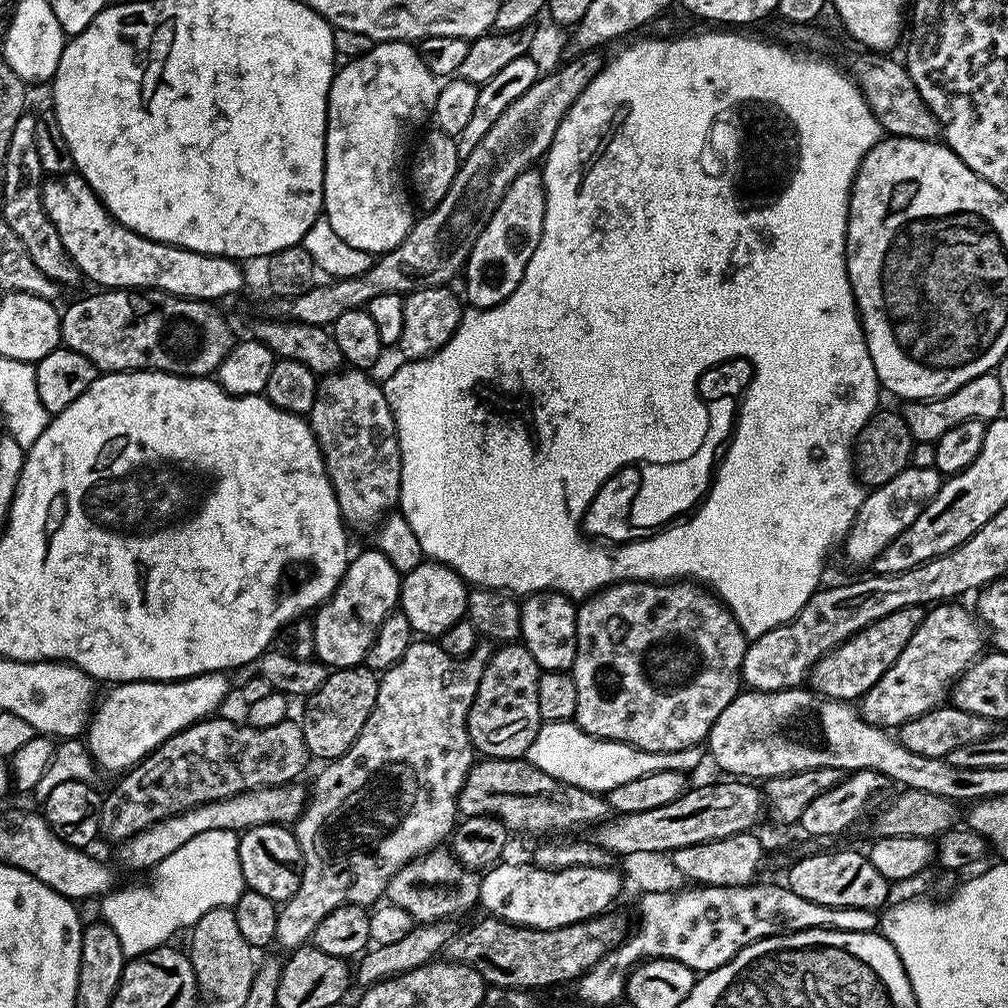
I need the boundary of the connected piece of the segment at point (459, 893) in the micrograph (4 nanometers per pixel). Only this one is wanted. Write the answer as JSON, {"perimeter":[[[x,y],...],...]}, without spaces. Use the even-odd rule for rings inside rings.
{"perimeter":[[[431,850],[393,874],[386,889],[386,900],[394,907],[406,910],[413,921],[421,924],[444,922],[456,918],[452,916],[466,911],[472,903],[475,905],[479,901],[480,879],[473,869],[459,864],[451,851]]]}

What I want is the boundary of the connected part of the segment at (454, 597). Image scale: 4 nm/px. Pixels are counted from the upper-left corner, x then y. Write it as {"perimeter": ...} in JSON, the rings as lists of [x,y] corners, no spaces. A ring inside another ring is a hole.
{"perimeter":[[[425,562],[414,566],[414,570],[403,573],[400,582],[399,611],[410,618],[413,633],[424,638],[438,638],[454,622],[465,619],[468,611],[469,585],[456,573],[453,568],[445,564]]]}

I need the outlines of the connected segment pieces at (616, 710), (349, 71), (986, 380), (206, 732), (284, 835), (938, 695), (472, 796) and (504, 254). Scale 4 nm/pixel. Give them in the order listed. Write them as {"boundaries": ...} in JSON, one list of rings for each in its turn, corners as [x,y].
{"boundaries":[[[[624,580],[587,597],[576,610],[576,657],[571,666],[574,686],[578,686],[578,710],[574,717],[583,732],[602,740],[617,740],[632,744],[647,752],[683,752],[692,750],[696,743],[707,741],[708,732],[714,726],[718,714],[730,706],[730,702],[742,688],[740,667],[750,640],[738,626],[734,614],[715,592],[696,582],[653,582],[650,580]]],[[[381,40],[373,43],[368,52],[362,53],[360,56],[349,59],[348,65],[341,67],[339,71],[332,77],[332,85],[328,91],[328,133],[324,139],[324,207],[323,215],[328,218],[330,225],[334,231],[342,238],[343,242],[349,243],[350,246],[356,247],[360,251],[369,254],[383,254],[393,252],[396,247],[406,238],[408,231],[412,229],[414,223],[414,215],[412,216],[412,208],[414,209],[414,200],[410,195],[409,189],[406,187],[406,172],[400,169],[400,163],[405,163],[408,148],[408,136],[412,136],[416,132],[416,128],[423,129],[424,123],[429,123],[430,117],[436,111],[436,103],[438,102],[438,94],[442,87],[441,81],[426,66],[426,62],[422,62],[420,57],[420,49],[415,43],[407,40]]],[[[995,371],[982,374],[978,378],[970,378],[966,386],[958,386],[945,396],[939,396],[933,400],[910,400],[903,405],[902,415],[910,426],[910,434],[913,441],[918,444],[936,444],[942,434],[953,429],[962,422],[971,420],[990,421],[1001,415],[1000,412],[1006,404],[1006,397],[1002,394],[1002,382]]],[[[209,718],[200,720],[196,724],[192,724],[186,730],[182,730],[178,734],[174,734],[162,746],[155,748],[153,752],[148,754],[145,760],[141,760],[134,768],[129,768],[127,772],[119,777],[120,780],[112,789],[109,790],[108,796],[106,795],[100,801],[100,836],[103,839],[112,840],[111,842],[119,842],[130,838],[134,834],[138,834],[142,830],[146,830],[150,826],[154,826],[158,822],[162,822],[166,818],[176,816],[179,812],[185,812],[191,808],[197,808],[199,804],[206,802],[214,802],[215,800],[225,800],[227,796],[237,796],[243,792],[249,792],[252,788],[271,788],[281,784],[291,784],[304,772],[304,767],[310,763],[308,755],[308,747],[306,746],[306,738],[302,736],[302,730],[299,723],[295,719],[289,718],[278,722],[278,726],[266,726],[265,728],[254,728],[247,722],[235,724],[232,720],[216,720],[217,718]]],[[[263,824],[248,828],[240,836],[238,858],[245,885],[251,891],[262,894],[262,898],[287,902],[300,888],[300,876],[304,873],[304,855],[291,827]]],[[[940,602],[925,611],[918,630],[914,630],[914,638],[906,642],[906,650],[902,650],[894,666],[860,697],[858,711],[866,722],[885,730],[896,730],[901,724],[945,703],[952,685],[986,648],[985,625],[969,612],[960,602]]],[[[484,758],[473,763],[460,791],[458,808],[464,816],[497,816],[513,833],[560,832],[563,828],[580,828],[583,824],[595,826],[610,815],[608,801],[601,793],[555,780],[527,758]]],[[[536,170],[518,174],[510,184],[510,190],[506,190],[498,210],[494,210],[494,218],[486,222],[486,230],[482,230],[478,242],[474,242],[474,250],[468,255],[463,295],[466,300],[468,295],[467,303],[471,307],[493,308],[518,290],[518,282],[522,282],[522,274],[526,274],[526,262],[530,262],[534,250],[538,250],[545,214],[543,175]]]]}

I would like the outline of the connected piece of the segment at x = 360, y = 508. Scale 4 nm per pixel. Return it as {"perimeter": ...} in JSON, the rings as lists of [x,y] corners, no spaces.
{"perimeter":[[[341,370],[323,377],[314,398],[314,406],[306,417],[324,456],[324,465],[328,468],[328,477],[336,491],[340,514],[353,533],[371,533],[399,505],[402,482],[402,458],[396,423],[383,387],[379,383],[375,384],[368,376],[371,375],[364,370]]]}

